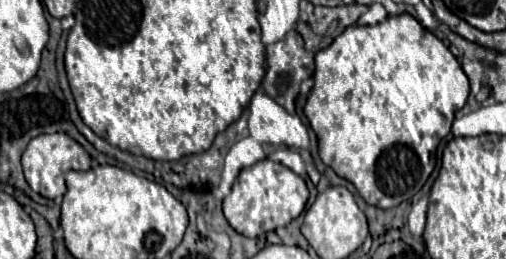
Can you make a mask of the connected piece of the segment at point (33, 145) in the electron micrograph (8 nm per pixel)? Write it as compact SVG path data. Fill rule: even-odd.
M67 133L39 135L39 137L31 139L31 143L27 145L27 149L23 153L23 171L25 171L25 179L27 179L29 187L47 199L63 197L67 171L71 171L71 169L87 171L89 167L91 167L89 153L75 139L71 139Z

